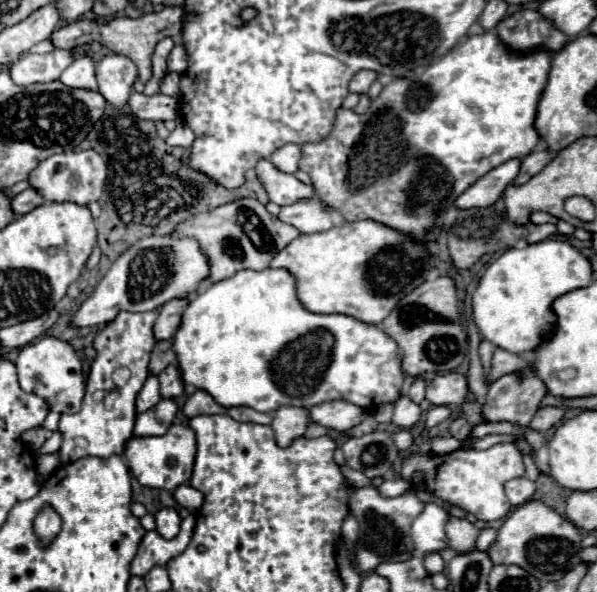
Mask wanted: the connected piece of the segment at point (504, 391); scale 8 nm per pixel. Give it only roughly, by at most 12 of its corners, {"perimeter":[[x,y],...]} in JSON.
{"perimeter":[[532,372],[488,388],[486,422],[528,426],[546,386]]}

